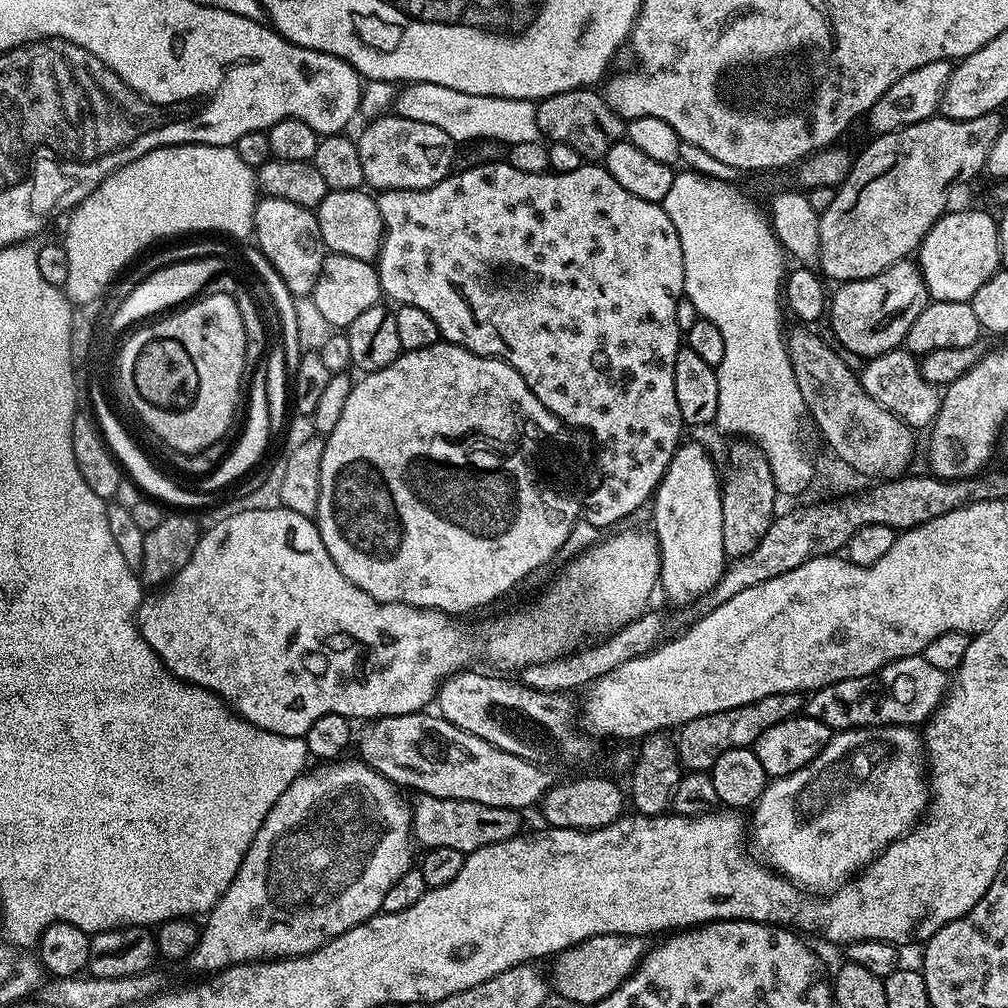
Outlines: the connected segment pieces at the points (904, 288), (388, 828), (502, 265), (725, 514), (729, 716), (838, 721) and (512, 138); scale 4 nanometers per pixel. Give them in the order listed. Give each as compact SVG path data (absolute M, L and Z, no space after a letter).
M911 259L898 261L882 274L874 274L874 278L850 280L837 288L840 289L830 296L830 320L832 316L835 343L840 348L854 350L854 354L861 358L897 351L903 345L910 326L914 326L914 318L918 318L930 302L920 278L920 269Z
M363 762L357 764L337 763L335 766L328 766L325 772L312 772L301 774L274 802L270 814L262 822L258 834L254 834L254 842L250 850L246 850L246 858L234 878L234 882L222 894L222 898L213 906L212 911L207 913L205 924L200 928L200 940L194 946L194 950L188 955L186 967L192 972L204 972L200 974L215 974L235 964L246 964L249 962L263 962L273 958L287 958L290 956L307 956L308 953L318 950L324 944L328 944L334 938L346 934L354 926L366 922L371 916L377 915L382 909L382 898L386 898L386 890L402 874L406 874L409 868L413 867L412 848L414 849L412 836L412 817L409 805L404 805L401 789L392 781L386 779L381 772L369 768Z
M584 162L578 170L569 172L554 172L543 170L544 172L523 172L520 168L515 168L512 164L476 164L473 168L468 168L465 172L453 171L442 182L438 182L429 188L419 188L418 190L384 190L376 196L376 205L382 216L384 223L384 243L380 245L380 255L378 257L378 271L380 273L380 290L385 297L396 300L397 305L418 306L425 314L430 314L438 326L441 337L447 343L456 344L459 348L464 348L467 352L473 352L479 356L495 356L497 360L504 360L526 382L526 386L536 397L546 410L550 410L564 423L572 425L577 430L583 430L597 445L601 444L604 449L599 449L598 464L600 460L600 481L595 481L594 487L587 493L582 505L582 520L588 524L593 524L596 528L608 528L611 524L616 524L619 520L624 520L627 516L632 516L640 507L647 505L653 499L656 487L660 485L660 479L666 474L670 466L670 458L676 453L677 448L682 443L680 431L686 428L682 414L678 414L678 398L674 398L674 358L678 358L678 350L682 346L682 333L678 326L676 311L678 302L684 296L684 263L682 262L682 242L678 242L678 230L674 230L674 222L666 214L666 210L660 204L646 202L646 198L637 198L635 194L630 194L630 190L625 190L623 186L618 186L608 169L596 162Z
M747 438L733 439L728 448L728 469L722 472L722 546L725 557L745 556L758 546L777 515L778 493L770 462L759 445Z
M787 692L758 698L758 702L750 702L734 710L722 710L718 714L706 714L702 718L694 718L680 725L678 729L678 735L680 735L678 751L681 765L689 772L708 772L723 752L731 748L752 748L758 734L770 730L770 726L778 726L778 722L797 715L801 708L801 693Z
M921 654L890 662L884 668L881 668L875 676L846 678L845 680L834 682L830 686L822 686L816 689L815 692L807 697L806 712L807 715L823 720L826 727L833 730L879 728L885 724L920 726L944 703L949 692L949 673L938 670L938 666L930 666L930 662L926 662L926 658Z
M409 83L399 93L394 105L395 115L410 118L414 122L426 122L446 130L450 138L463 140L501 140L504 144L530 144L541 139L536 124L536 107L533 101L518 98L494 98L478 94L462 94L462 90L450 90L450 86Z

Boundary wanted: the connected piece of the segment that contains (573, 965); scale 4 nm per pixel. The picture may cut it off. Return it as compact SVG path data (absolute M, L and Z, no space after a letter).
M602 934L601 936L591 936L589 940L584 940L580 944L567 948L555 957L556 980L554 976L554 992L564 1000L573 1000L576 1004L588 1004L594 1006L602 998L614 994L622 982L626 982L636 973L636 969L643 963L644 957L650 951L650 940L646 936L627 936L626 934Z

